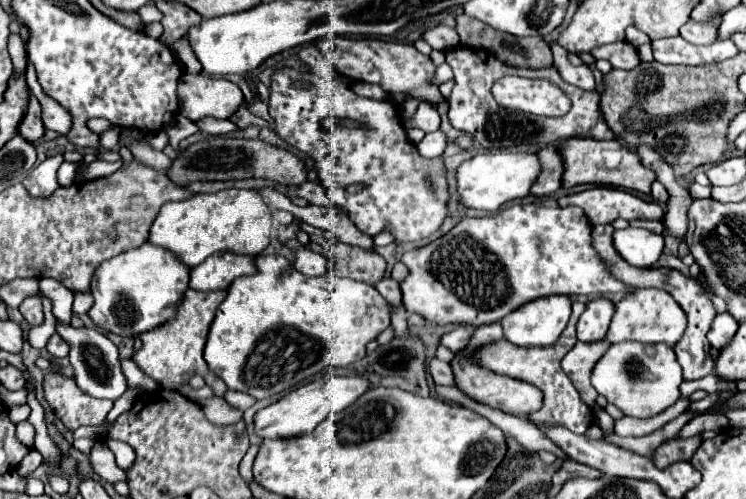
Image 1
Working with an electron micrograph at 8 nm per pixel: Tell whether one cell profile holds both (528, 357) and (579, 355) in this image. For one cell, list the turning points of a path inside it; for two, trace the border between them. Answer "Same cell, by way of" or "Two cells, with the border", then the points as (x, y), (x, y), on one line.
Two cells, with the border (578, 341), (562, 358), (561, 367), (572, 381), (582, 402), (591, 408)

